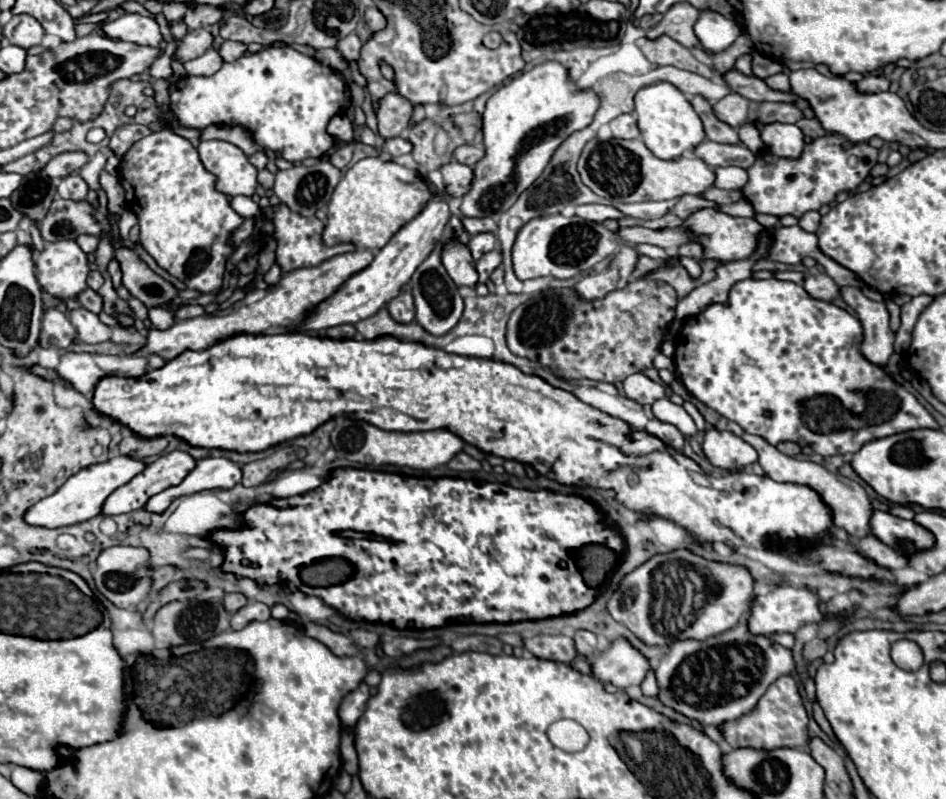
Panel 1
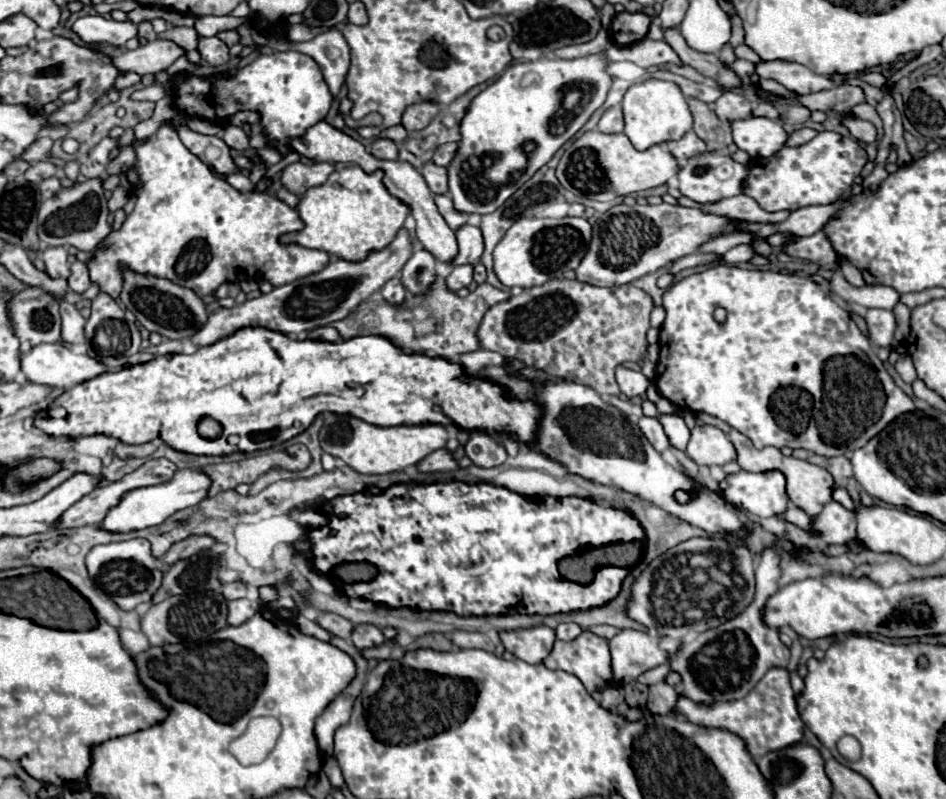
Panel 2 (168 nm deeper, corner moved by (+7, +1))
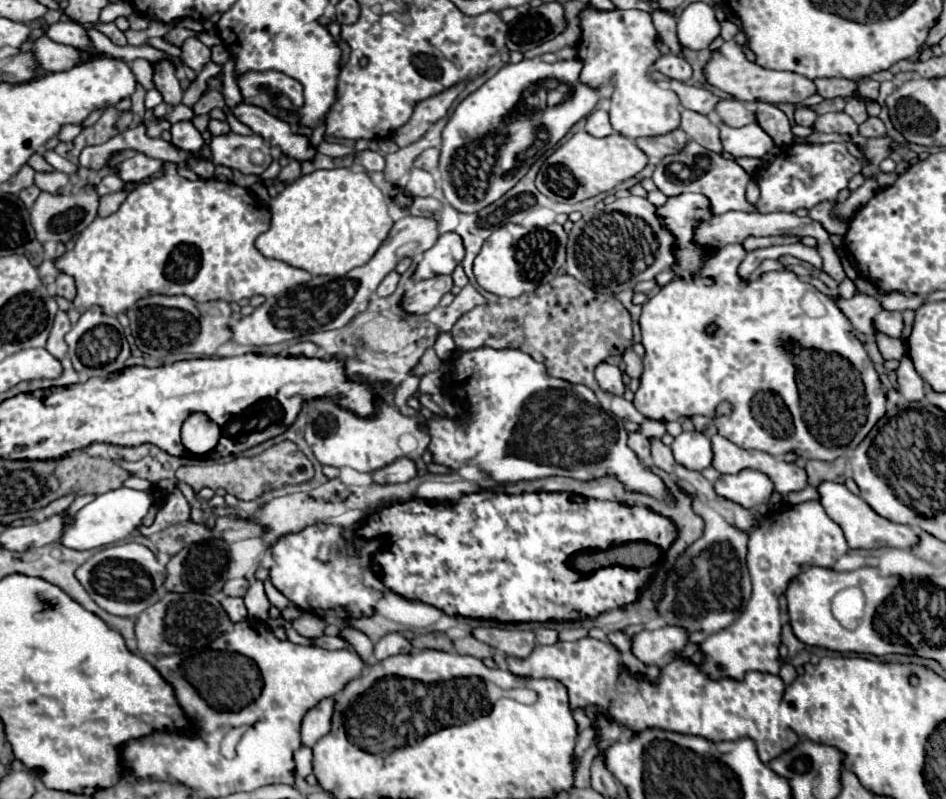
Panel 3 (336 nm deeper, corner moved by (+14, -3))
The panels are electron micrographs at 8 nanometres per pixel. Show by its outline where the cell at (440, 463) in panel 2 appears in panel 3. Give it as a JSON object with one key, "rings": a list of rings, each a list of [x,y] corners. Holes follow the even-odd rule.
{"rings":[[[398,458],[394,464],[388,464],[388,466],[374,472],[374,480],[378,484],[408,482],[416,476],[418,476],[418,468],[416,468],[416,462],[410,458]]]}

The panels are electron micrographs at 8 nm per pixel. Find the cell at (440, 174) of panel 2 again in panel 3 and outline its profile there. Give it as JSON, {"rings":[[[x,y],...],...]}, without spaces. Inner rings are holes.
{"rings":[[[412,168],[404,190],[412,196],[434,196],[436,194],[436,180],[430,172],[420,170],[420,168]]]}

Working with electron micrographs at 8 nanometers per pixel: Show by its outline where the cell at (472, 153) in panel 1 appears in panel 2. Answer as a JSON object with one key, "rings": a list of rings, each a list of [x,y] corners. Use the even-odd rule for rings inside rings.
{"rings":[[[441,144],[437,146],[431,162],[435,162],[437,166],[449,166],[451,158],[455,156],[455,150],[457,150],[457,144]]]}

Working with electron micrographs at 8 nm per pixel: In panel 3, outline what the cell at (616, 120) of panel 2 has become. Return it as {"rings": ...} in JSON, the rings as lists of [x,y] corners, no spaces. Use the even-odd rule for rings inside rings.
{"rings":[[[596,110],[588,116],[588,122],[586,122],[586,132],[596,136],[596,138],[604,138],[604,136],[610,136],[614,130],[610,126],[610,118],[608,118],[608,112],[606,110]]]}

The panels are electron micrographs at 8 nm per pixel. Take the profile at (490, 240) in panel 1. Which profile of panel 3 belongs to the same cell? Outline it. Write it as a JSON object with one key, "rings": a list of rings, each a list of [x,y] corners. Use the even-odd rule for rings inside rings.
{"rings":[[[456,232],[440,234],[438,242],[424,252],[416,266],[412,280],[426,280],[438,274],[452,274],[452,270],[464,260],[464,242]]]}

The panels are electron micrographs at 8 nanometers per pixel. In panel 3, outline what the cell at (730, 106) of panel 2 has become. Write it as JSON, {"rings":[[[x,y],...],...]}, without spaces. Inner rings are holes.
{"rings":[[[720,100],[716,104],[716,112],[718,112],[718,116],[722,118],[722,122],[726,126],[734,126],[734,128],[746,126],[746,124],[750,124],[750,122],[756,120],[754,110],[750,110],[740,100]]]}

